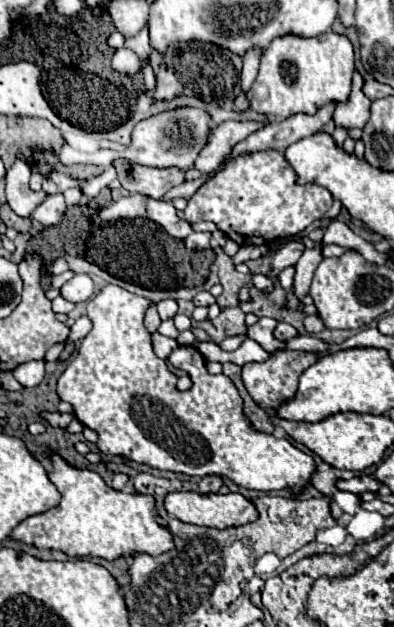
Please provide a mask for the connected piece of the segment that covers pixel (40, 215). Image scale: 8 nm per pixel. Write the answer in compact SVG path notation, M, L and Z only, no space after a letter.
M49 194L31 218L35 222L39 222L41 226L49 228L49 226L57 226L61 222L65 210L67 210L67 204L63 200L63 194Z

